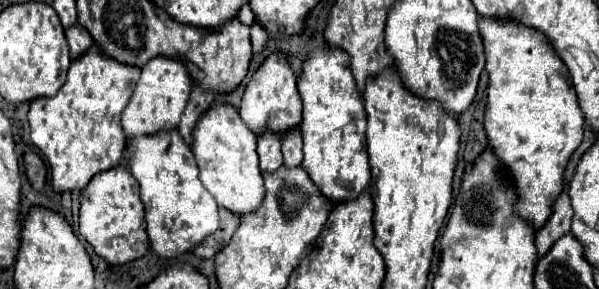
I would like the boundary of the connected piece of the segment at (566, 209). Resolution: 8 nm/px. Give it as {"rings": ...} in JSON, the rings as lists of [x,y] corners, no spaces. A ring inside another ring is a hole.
{"rings":[[[564,184],[564,190],[562,190],[560,196],[554,200],[552,216],[548,218],[548,222],[544,224],[544,228],[538,230],[536,248],[538,248],[538,254],[540,254],[540,256],[544,256],[544,254],[550,250],[550,246],[552,246],[560,236],[564,236],[564,234],[570,230],[572,216],[574,216],[574,210],[572,210],[570,196],[568,196],[568,184]]]}

